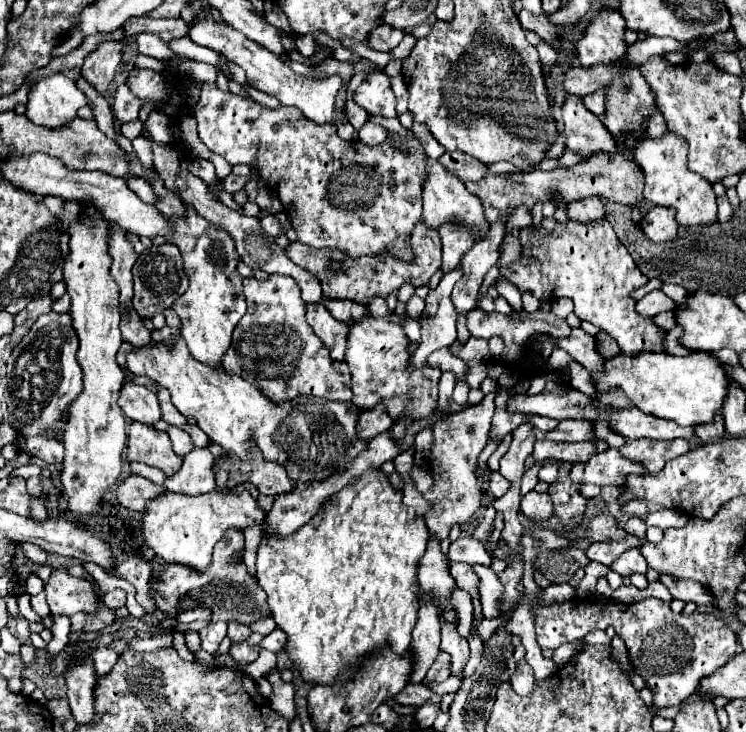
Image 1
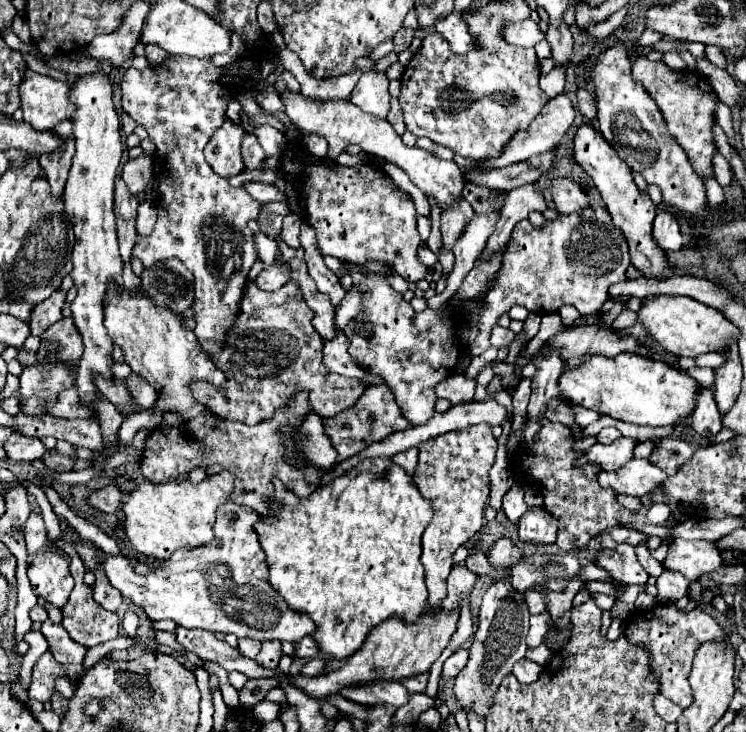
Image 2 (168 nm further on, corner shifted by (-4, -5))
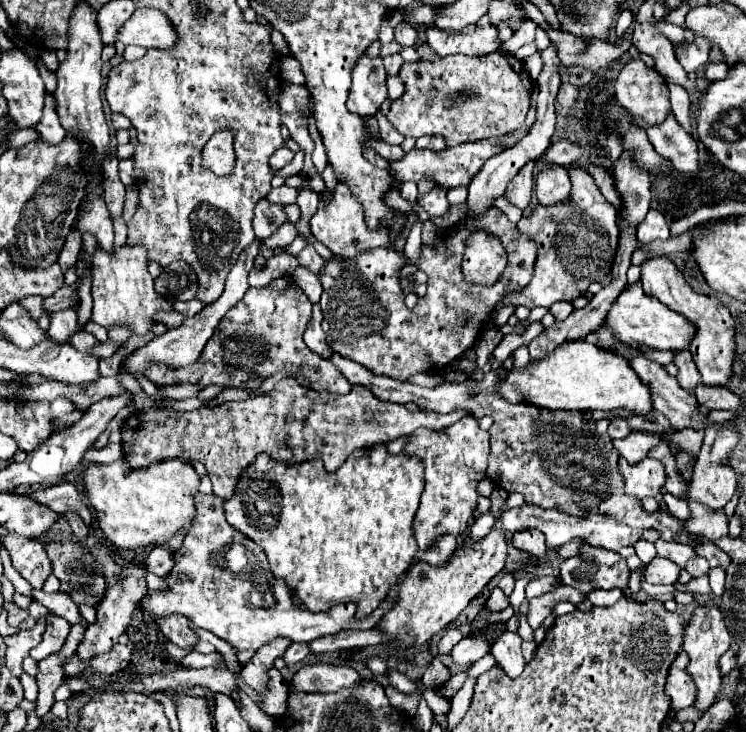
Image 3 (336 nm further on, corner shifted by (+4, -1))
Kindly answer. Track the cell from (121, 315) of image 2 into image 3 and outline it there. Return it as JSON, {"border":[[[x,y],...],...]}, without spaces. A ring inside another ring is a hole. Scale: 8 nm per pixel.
{"border":[[[128,247],[120,251],[112,251],[110,255],[102,249],[94,251],[92,261],[92,317],[90,321],[112,329],[114,325],[128,325],[134,335],[148,335],[154,331],[154,315],[158,311],[172,311],[172,303],[166,303],[164,297],[160,297],[154,291],[154,279],[146,271],[146,249],[144,247]]]}

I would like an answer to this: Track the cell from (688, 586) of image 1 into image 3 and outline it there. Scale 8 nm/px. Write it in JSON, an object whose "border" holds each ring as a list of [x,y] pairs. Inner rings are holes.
{"border":[[[654,557],[646,567],[646,581],[652,585],[662,585],[662,583],[672,585],[678,581],[678,575],[680,575],[680,567],[670,559]]]}

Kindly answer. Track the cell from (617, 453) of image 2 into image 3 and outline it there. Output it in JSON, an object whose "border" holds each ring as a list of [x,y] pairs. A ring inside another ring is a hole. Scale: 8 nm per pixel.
{"border":[[[632,431],[628,437],[624,439],[614,439],[614,449],[620,453],[620,457],[624,457],[630,465],[636,465],[640,459],[646,457],[648,449],[652,449],[654,445],[658,445],[658,437],[650,435],[650,433],[642,433],[642,431]]]}

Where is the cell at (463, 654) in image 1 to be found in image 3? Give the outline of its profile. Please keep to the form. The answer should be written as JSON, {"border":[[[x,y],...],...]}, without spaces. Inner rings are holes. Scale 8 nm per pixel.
{"border":[[[450,535],[440,537],[430,551],[419,551],[414,558],[414,563],[418,561],[428,561],[432,567],[442,567],[450,557],[454,557],[454,549],[458,549],[458,541]]]}

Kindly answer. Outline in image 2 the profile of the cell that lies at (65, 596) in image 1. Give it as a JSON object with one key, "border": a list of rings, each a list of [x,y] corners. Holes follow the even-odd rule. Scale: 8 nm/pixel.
{"border":[[[42,551],[28,563],[28,579],[34,593],[58,609],[68,601],[74,579],[68,571],[68,561],[58,551]]]}

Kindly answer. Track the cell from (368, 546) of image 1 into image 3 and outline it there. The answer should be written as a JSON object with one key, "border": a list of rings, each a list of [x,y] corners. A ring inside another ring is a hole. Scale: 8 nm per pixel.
{"border":[[[384,445],[354,451],[334,473],[322,467],[322,461],[304,461],[300,465],[280,465],[268,455],[260,455],[240,477],[234,497],[224,501],[228,523],[260,545],[268,557],[272,575],[286,581],[290,591],[312,611],[326,611],[332,605],[354,601],[356,615],[368,617],[414,563],[418,543],[412,535],[412,519],[424,489],[422,465],[416,459],[390,455]]]}

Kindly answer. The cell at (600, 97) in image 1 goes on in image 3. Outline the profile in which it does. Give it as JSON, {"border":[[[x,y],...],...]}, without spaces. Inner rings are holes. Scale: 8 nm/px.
{"border":[[[562,85],[560,87],[560,91],[558,91],[558,97],[556,97],[556,101],[562,105],[562,107],[572,107],[574,103],[576,103],[576,99],[578,99],[578,87],[574,87],[574,85]]]}

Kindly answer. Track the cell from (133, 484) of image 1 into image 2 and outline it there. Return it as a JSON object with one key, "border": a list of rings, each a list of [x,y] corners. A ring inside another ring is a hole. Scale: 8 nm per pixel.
{"border":[[[106,485],[102,489],[96,489],[86,497],[86,503],[102,513],[114,513],[118,515],[122,511],[122,497],[126,497],[116,485]]]}

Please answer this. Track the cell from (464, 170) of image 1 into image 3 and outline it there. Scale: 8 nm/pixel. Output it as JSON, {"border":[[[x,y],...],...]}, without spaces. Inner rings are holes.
{"border":[[[562,139],[558,143],[552,143],[546,149],[546,153],[536,159],[536,163],[542,163],[542,165],[548,163],[548,165],[562,165],[562,167],[566,167],[566,165],[578,161],[580,155],[582,155],[582,151],[574,143]]]}

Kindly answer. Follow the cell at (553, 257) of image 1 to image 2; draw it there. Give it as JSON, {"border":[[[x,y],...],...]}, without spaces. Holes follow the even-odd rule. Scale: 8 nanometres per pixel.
{"border":[[[590,205],[582,213],[560,215],[542,227],[532,227],[528,219],[520,221],[502,257],[494,287],[484,297],[482,315],[476,321],[478,335],[468,345],[468,357],[478,357],[490,349],[492,327],[512,305],[522,305],[538,315],[542,315],[542,311],[554,313],[562,305],[576,307],[580,315],[598,313],[608,299],[608,287],[626,281],[628,265],[628,243],[622,231],[612,223],[610,213],[600,205]]]}

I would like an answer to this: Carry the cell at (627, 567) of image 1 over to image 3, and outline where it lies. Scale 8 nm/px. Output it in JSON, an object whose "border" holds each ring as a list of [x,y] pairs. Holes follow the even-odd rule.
{"border":[[[584,545],[576,557],[562,561],[560,579],[582,593],[590,593],[592,589],[626,589],[630,569],[626,559],[616,551]]]}

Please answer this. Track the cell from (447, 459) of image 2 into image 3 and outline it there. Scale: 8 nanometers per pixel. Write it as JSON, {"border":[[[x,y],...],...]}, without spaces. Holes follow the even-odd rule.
{"border":[[[462,417],[454,425],[432,431],[432,429],[418,429],[406,441],[402,453],[406,457],[422,457],[424,463],[424,491],[422,501],[414,517],[414,537],[420,545],[420,551],[430,549],[440,535],[454,535],[458,537],[468,529],[468,523],[474,519],[476,503],[480,499],[478,483],[486,477],[486,465],[490,455],[488,431],[478,427],[474,417]]]}

